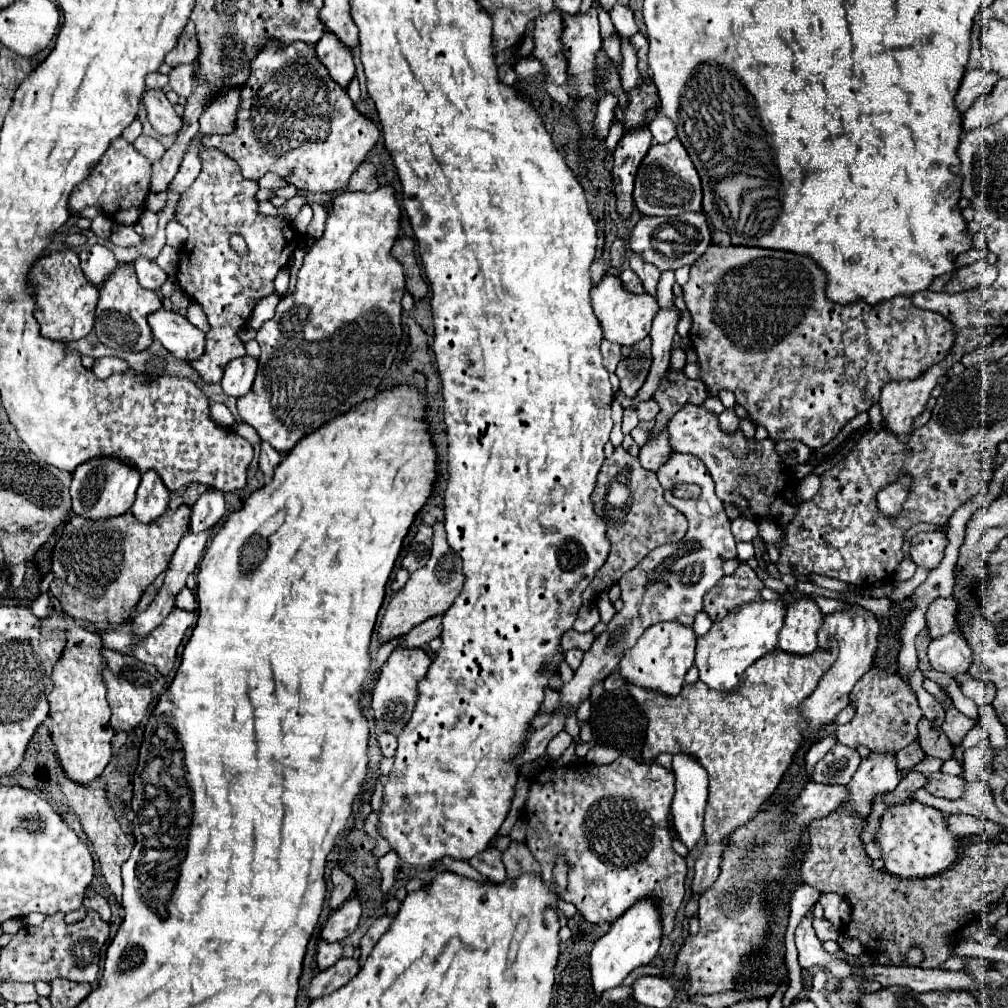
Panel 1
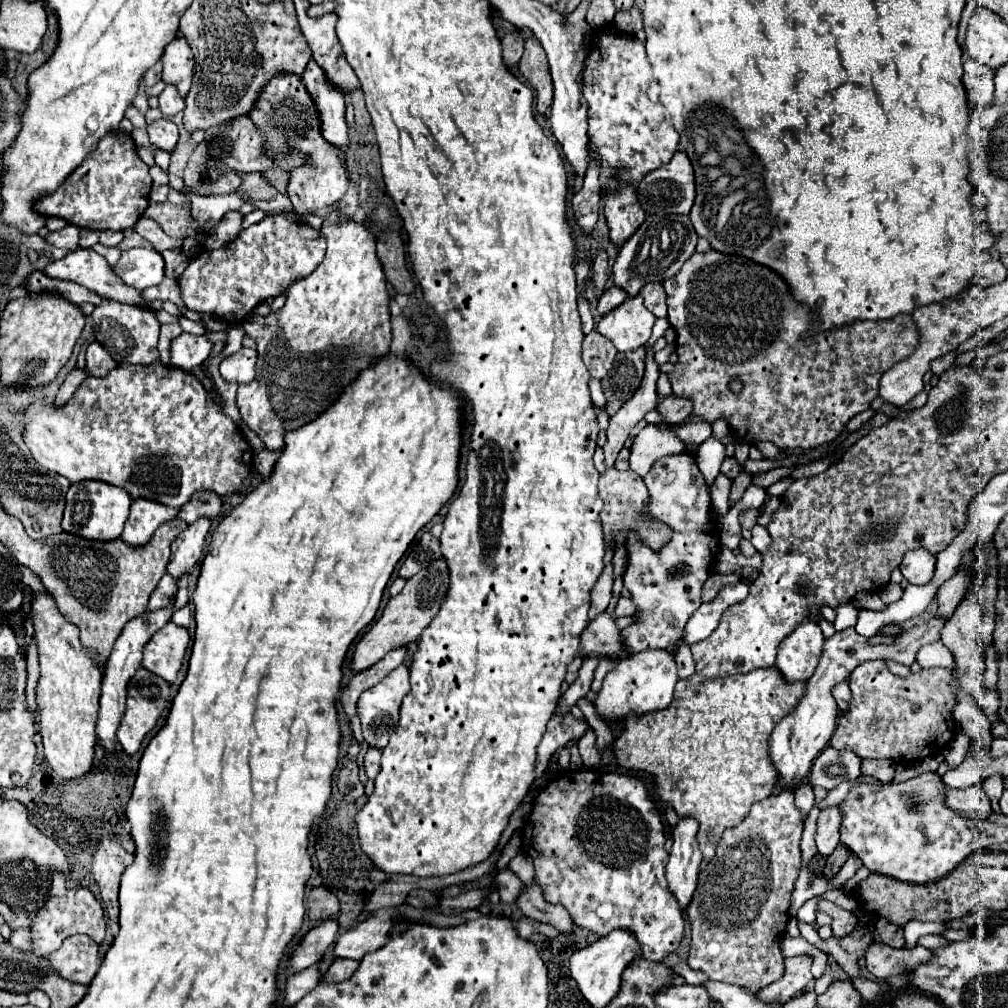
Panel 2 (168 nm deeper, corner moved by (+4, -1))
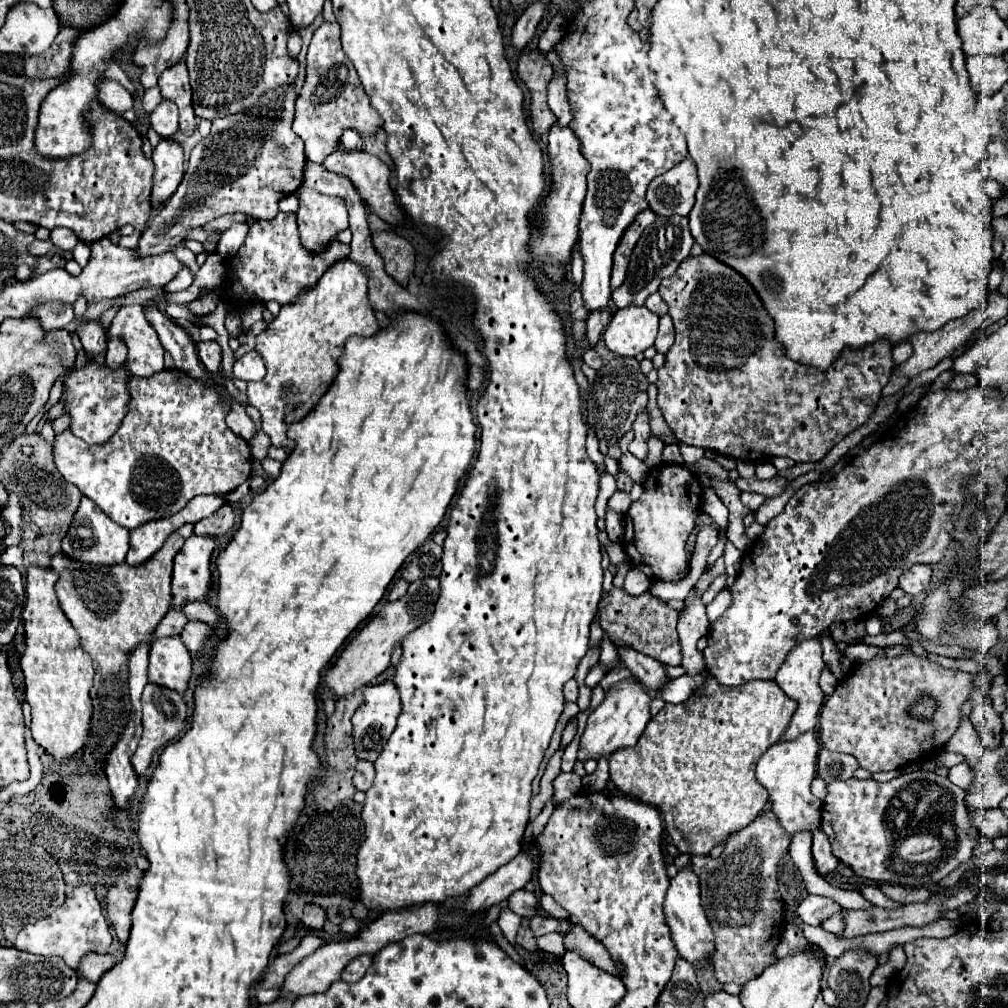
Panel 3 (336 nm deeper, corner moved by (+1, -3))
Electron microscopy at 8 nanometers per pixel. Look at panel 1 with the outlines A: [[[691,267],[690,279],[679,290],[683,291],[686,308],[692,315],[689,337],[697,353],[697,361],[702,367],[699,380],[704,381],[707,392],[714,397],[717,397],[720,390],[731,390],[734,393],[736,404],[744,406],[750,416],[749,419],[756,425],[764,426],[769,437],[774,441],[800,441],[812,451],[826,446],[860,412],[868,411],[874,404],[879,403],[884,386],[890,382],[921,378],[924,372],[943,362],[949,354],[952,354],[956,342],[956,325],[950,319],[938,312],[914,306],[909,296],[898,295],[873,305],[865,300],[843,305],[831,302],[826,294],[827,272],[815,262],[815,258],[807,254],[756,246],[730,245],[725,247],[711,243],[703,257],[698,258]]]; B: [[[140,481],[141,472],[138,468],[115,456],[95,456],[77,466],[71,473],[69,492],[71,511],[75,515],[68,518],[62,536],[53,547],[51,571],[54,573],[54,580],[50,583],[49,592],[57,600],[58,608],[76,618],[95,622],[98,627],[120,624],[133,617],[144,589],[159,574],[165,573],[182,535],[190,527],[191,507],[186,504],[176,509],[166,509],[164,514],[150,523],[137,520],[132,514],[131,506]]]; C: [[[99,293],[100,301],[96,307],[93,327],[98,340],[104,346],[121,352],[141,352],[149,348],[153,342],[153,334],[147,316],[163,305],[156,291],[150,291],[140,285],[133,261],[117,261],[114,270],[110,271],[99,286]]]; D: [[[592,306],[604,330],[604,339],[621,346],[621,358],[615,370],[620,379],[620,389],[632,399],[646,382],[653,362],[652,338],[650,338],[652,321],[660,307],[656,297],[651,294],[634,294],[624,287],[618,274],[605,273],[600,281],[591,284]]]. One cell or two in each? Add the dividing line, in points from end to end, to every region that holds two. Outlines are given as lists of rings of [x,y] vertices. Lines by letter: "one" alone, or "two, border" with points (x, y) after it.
A: one
B: two, border (130, 511), (95, 519), (83, 515), (75, 515)
C: one
D: two, border (648, 335), (629, 346), (624, 345), (621, 347)

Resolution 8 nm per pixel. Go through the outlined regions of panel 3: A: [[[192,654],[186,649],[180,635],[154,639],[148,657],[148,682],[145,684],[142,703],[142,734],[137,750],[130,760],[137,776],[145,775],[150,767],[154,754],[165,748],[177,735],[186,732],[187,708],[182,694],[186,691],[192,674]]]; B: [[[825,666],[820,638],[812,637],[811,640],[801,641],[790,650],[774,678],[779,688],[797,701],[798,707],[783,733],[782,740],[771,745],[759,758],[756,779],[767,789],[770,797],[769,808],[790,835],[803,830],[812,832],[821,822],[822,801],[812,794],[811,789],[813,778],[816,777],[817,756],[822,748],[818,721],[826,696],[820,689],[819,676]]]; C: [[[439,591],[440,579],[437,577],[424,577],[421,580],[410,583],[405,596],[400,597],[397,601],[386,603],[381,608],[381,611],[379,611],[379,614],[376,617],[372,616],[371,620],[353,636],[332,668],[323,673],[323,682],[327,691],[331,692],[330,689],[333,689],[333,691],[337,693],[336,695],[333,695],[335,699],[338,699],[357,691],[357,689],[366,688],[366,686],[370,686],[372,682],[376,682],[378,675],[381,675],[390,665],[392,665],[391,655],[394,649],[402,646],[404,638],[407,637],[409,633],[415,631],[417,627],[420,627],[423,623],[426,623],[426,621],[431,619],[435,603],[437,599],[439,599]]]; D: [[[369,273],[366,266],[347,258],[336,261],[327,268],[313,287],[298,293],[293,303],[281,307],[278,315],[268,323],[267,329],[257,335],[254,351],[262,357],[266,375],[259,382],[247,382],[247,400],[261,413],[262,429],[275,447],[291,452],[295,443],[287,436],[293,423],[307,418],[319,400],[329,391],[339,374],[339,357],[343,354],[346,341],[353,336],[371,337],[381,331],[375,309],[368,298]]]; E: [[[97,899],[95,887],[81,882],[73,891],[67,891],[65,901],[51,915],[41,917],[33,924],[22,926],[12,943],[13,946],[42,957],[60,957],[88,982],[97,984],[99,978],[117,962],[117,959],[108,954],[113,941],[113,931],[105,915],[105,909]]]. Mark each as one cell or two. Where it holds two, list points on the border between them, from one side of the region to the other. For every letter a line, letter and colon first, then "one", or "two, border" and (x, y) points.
A: two, border (148, 682), (167, 686), (181, 694)
B: two, border (817, 726), (808, 728), (793, 739), (782, 740)
C: one
D: one
E: two, border (107, 954), (94, 951), (87, 952), (79, 960), (77, 970)

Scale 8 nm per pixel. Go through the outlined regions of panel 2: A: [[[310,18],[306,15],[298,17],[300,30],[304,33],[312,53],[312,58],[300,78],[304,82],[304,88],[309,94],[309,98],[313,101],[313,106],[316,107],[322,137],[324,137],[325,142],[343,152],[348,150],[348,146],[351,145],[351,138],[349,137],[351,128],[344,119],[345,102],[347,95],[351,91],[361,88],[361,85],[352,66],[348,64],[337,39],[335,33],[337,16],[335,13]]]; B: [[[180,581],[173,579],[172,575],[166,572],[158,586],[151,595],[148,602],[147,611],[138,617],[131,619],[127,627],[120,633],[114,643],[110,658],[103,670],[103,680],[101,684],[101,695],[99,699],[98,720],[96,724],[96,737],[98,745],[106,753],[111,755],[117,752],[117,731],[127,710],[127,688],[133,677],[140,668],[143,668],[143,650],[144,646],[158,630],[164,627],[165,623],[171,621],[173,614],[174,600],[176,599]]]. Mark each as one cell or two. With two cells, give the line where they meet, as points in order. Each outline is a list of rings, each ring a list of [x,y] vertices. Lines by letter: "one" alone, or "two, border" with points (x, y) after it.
A: two, border (311, 60), (320, 67), (324, 78), (335, 89), (340, 90), (346, 96)
B: two, border (173, 600), (163, 609), (147, 610)

